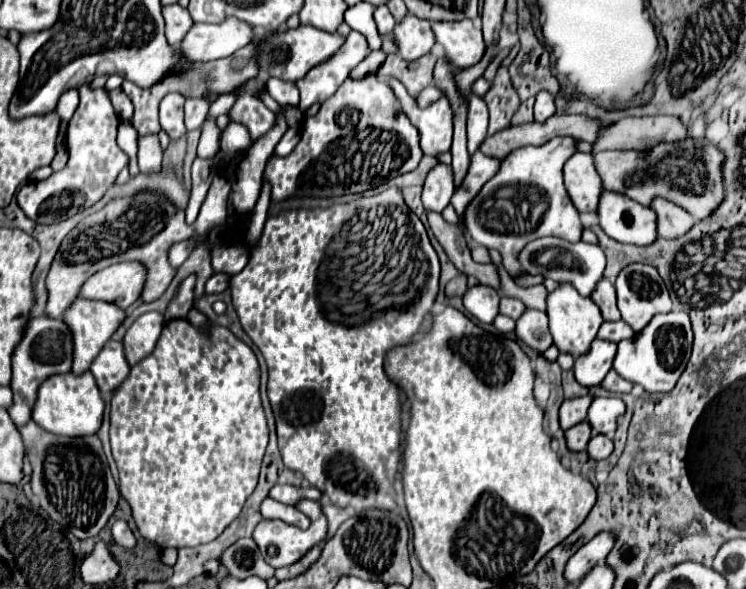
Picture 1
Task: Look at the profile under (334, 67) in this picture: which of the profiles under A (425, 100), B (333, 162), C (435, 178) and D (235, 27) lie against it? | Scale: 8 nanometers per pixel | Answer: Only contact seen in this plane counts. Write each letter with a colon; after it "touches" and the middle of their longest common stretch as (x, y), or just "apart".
A: apart
B: touches (334, 91)
C: apart
D: apart

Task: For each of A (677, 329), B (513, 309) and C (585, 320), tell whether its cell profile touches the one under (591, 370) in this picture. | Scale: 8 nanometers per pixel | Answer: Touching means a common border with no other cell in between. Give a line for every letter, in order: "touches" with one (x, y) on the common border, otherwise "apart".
A: touches (615, 355)
B: apart
C: touches (588, 351)

